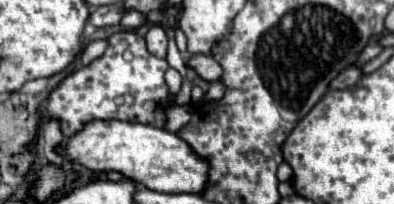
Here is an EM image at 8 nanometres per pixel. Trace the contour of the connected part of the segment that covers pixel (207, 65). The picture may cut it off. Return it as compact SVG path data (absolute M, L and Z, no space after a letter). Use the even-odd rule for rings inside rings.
M194 55L194 57L190 57L188 63L190 63L190 67L194 67L196 73L198 73L202 79L206 79L206 81L218 81L220 75L222 75L220 63L218 63L214 57L210 57L210 55Z

